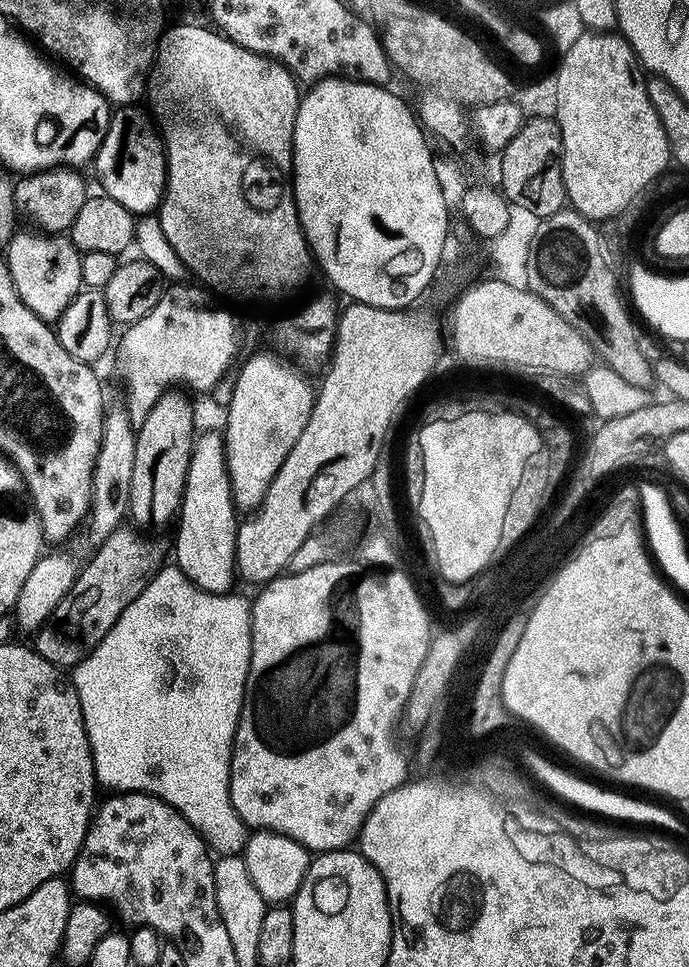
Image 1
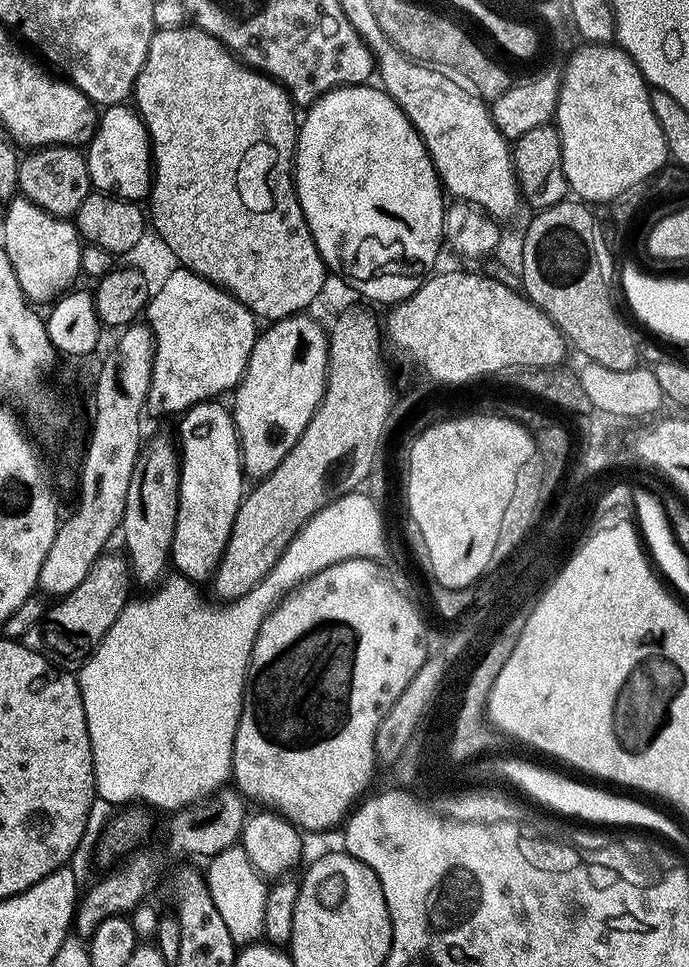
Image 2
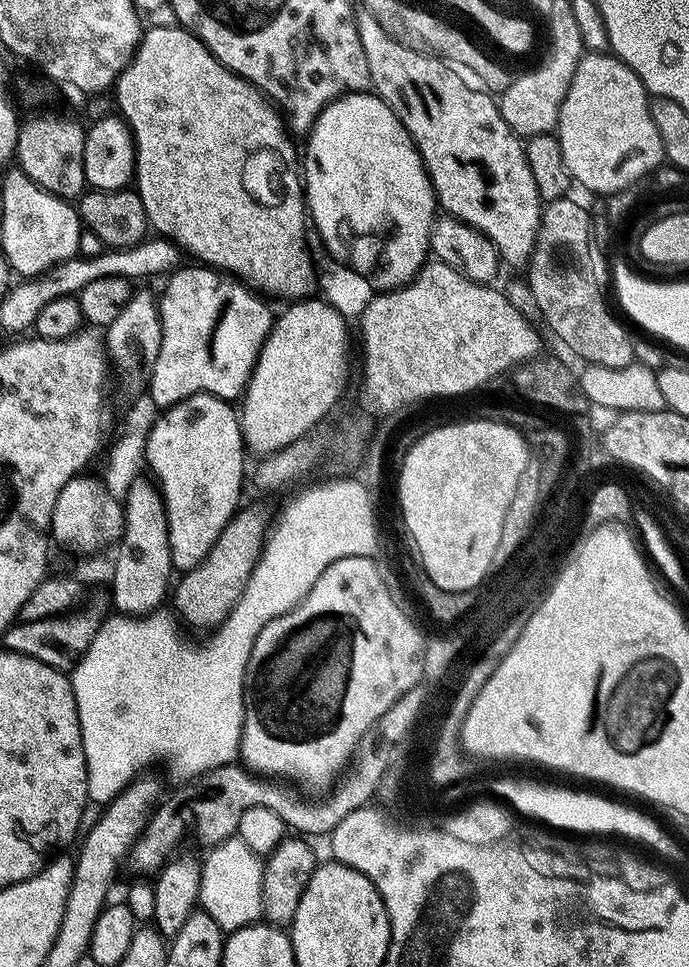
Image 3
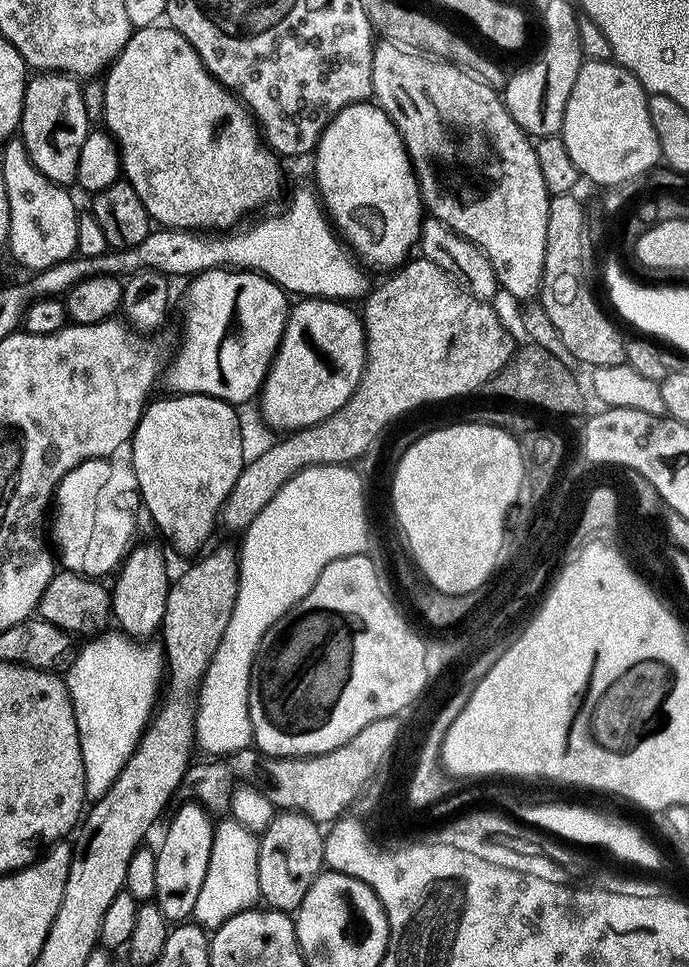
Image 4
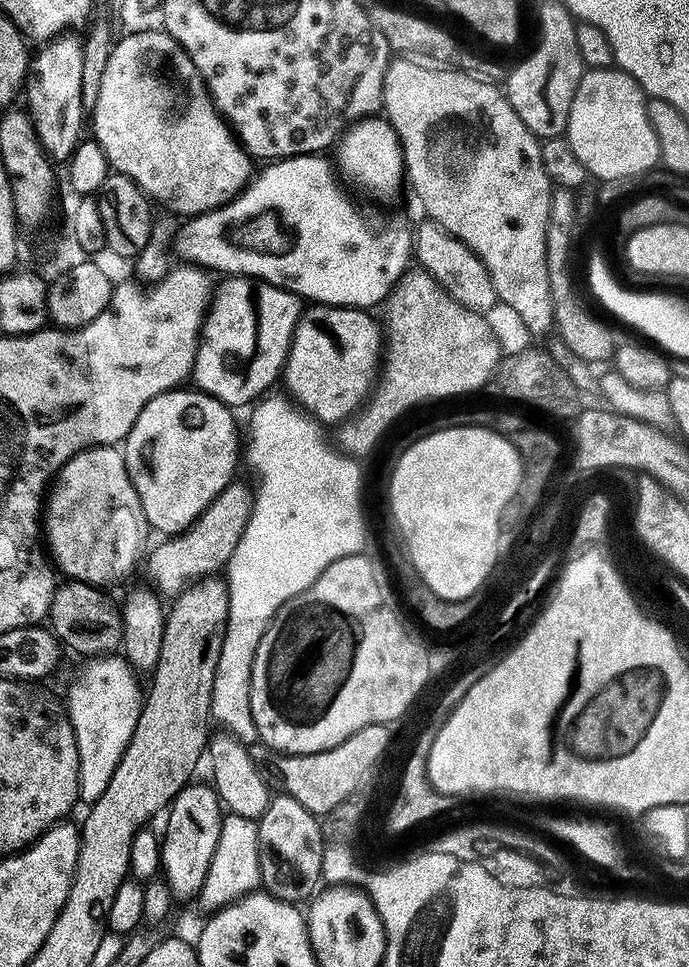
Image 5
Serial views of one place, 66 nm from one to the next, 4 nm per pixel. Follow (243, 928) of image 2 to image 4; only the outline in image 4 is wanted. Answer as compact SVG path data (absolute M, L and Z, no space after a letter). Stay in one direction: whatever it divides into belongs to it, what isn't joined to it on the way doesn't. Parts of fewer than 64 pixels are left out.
M225 820L215 825L212 833L210 866L206 866L206 878L202 881L202 890L198 902L194 902L192 916L197 925L215 930L225 924L231 916L257 907L260 900L258 890L258 850L260 841L257 833L251 832L236 820Z

